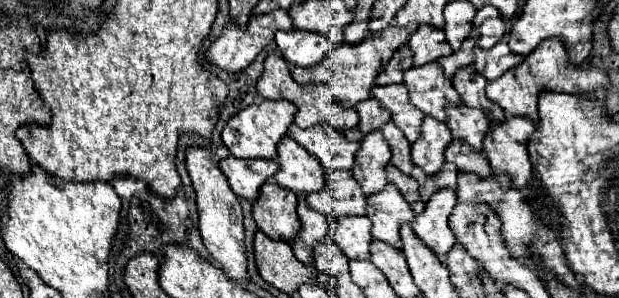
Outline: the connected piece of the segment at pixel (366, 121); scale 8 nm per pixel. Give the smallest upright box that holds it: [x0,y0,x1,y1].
[354,97,390,135]

